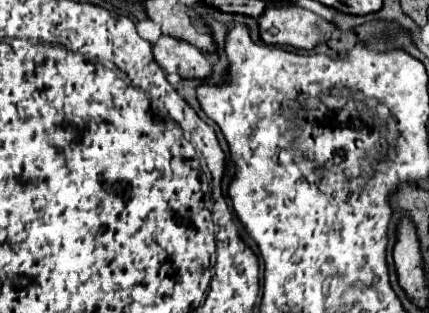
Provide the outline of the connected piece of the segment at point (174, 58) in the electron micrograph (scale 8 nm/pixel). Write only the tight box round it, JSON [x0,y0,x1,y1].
[154,35,212,81]

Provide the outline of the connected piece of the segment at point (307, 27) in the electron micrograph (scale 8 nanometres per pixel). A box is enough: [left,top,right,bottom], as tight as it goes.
[258,5,334,51]

